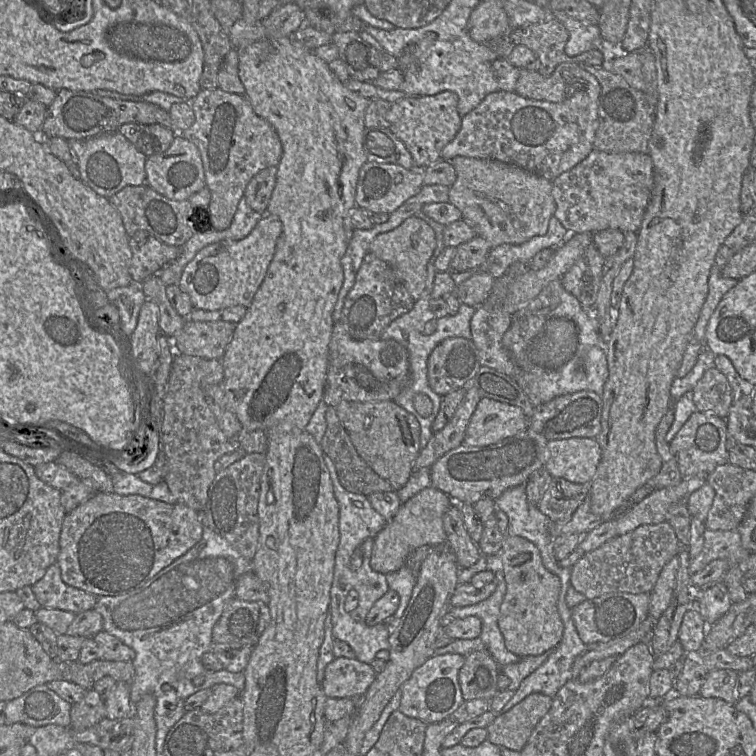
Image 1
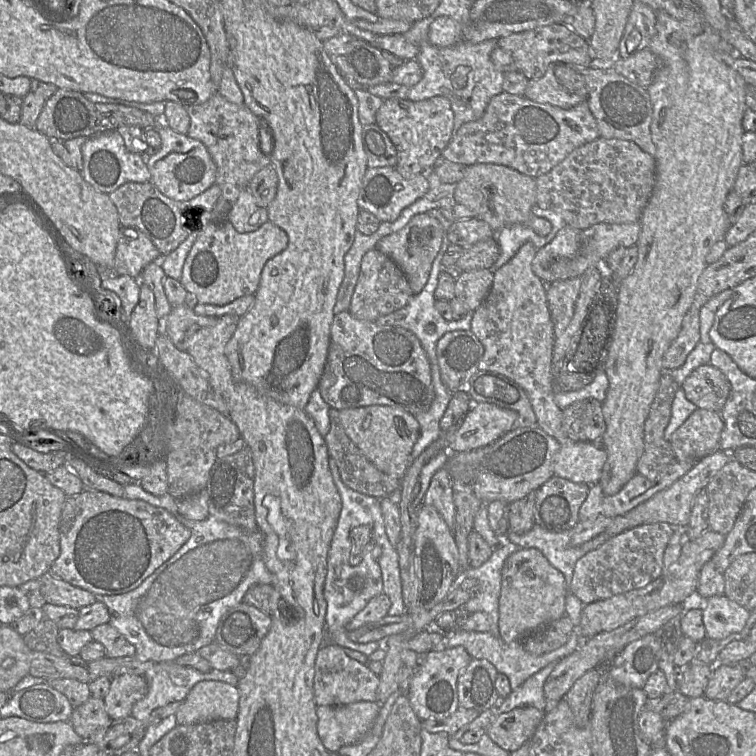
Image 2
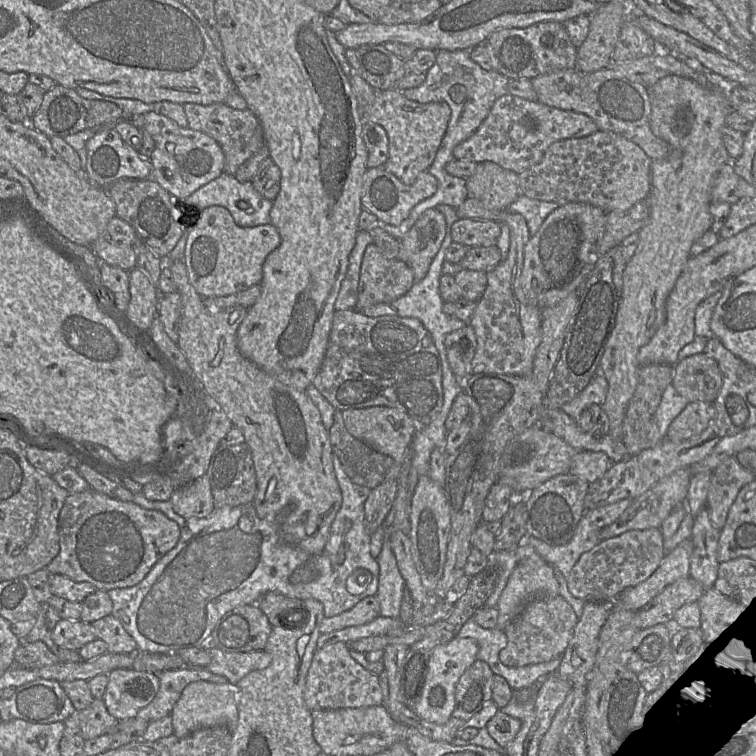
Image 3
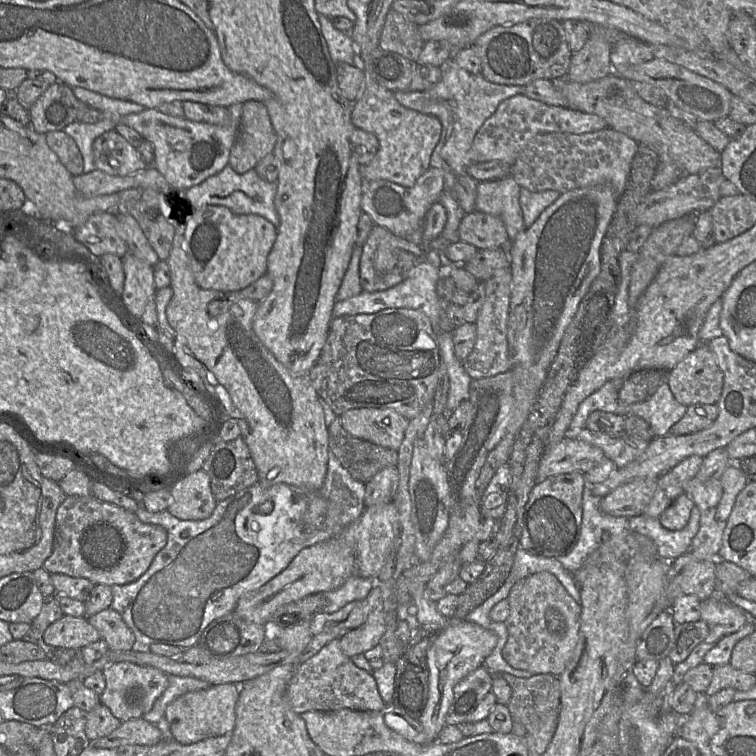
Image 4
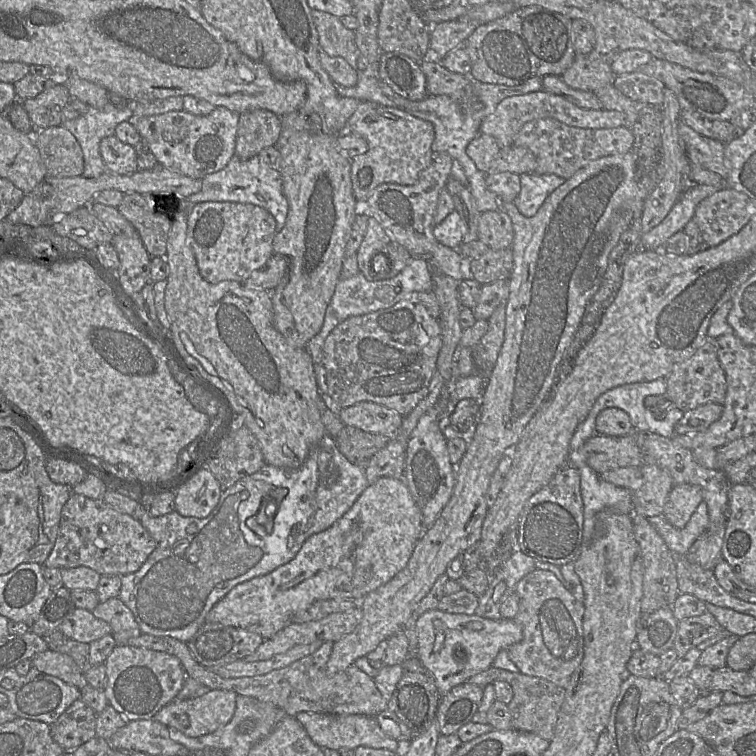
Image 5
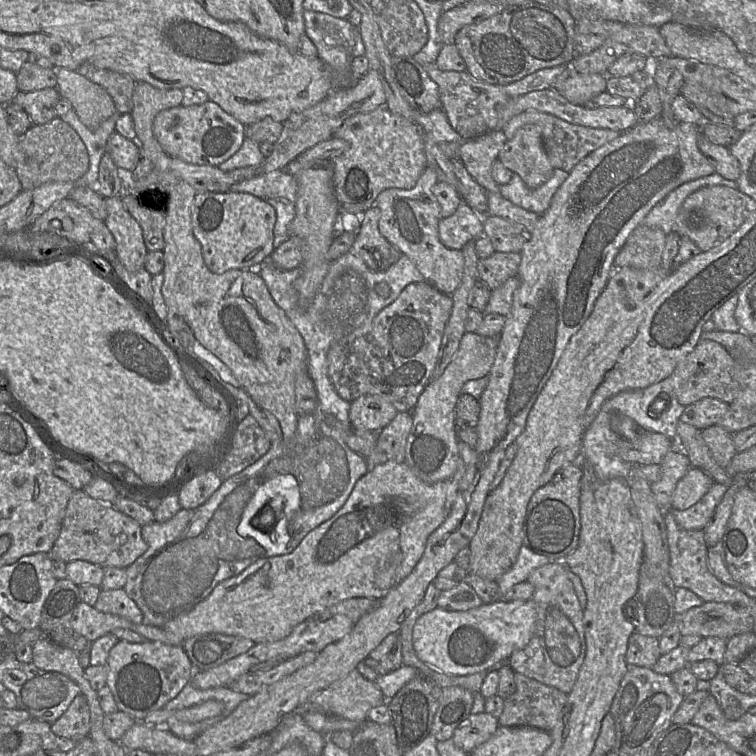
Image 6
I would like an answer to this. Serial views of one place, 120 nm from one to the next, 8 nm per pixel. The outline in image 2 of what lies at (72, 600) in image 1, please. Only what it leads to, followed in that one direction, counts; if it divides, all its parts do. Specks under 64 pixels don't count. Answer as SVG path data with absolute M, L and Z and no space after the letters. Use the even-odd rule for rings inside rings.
M47 572L39 579L40 593L46 603L80 609L97 601L97 595L72 586L52 573Z

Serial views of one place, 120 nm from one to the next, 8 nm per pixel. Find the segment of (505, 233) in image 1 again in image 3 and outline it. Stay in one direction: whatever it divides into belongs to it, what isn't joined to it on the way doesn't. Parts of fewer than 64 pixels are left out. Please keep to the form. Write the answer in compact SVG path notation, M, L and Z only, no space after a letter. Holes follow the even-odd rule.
M485 161L466 179L468 198L481 201L491 210L505 210L520 195L519 176L514 171Z

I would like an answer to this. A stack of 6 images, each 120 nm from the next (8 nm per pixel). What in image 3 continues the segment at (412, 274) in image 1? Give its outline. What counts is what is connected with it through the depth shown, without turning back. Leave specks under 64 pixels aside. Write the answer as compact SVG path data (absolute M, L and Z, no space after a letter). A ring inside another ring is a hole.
M431 208L422 213L410 230L399 240L397 259L403 261L412 269L414 282L421 281L427 275L431 262L441 247L445 231L444 215L436 208Z

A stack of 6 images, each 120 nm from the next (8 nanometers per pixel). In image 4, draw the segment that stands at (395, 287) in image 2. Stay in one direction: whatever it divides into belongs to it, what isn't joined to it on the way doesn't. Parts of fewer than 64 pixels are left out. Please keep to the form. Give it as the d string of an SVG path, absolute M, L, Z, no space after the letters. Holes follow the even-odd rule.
M374 225L363 244L359 269L360 285L363 291L384 291L405 280L412 268L421 260L413 254L400 253L397 264L388 272L381 273L375 269L375 253L379 243L389 233L384 227Z

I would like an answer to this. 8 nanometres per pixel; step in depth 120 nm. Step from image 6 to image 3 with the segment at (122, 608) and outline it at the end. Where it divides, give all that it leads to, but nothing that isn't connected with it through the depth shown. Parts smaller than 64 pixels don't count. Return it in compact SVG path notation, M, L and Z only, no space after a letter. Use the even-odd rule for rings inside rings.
M113 615L90 623L96 637L107 644L108 652L131 653L139 651L135 640Z

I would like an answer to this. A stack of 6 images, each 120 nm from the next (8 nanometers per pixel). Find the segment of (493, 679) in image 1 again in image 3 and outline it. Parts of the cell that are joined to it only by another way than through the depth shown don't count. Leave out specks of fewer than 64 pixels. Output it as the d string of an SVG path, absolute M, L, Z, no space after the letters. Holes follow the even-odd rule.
M476 660L459 678L455 689L452 717L466 721L492 699L494 673L490 666Z

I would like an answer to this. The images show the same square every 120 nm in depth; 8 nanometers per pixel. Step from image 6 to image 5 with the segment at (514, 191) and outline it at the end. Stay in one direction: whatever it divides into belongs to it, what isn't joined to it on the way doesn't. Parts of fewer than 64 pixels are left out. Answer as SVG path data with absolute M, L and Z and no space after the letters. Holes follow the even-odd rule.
M521 174L520 192L513 201L525 217L533 217L544 201L566 180L554 174Z

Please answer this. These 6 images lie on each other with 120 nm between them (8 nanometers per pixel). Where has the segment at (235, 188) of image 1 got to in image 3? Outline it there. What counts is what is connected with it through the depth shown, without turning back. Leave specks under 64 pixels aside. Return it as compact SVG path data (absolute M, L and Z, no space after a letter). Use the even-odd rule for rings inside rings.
M195 103L183 104L188 127L203 132L212 137L222 148L225 163L224 172L235 175L238 168L265 144L261 124L256 115L249 109L237 110L226 103L213 103L201 105Z

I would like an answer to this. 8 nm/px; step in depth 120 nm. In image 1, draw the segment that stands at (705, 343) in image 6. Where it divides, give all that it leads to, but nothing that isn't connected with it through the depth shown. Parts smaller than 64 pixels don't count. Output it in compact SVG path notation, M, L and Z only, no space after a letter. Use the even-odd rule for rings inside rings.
M718 369L707 370L691 392L698 412L727 418L733 399L732 388Z

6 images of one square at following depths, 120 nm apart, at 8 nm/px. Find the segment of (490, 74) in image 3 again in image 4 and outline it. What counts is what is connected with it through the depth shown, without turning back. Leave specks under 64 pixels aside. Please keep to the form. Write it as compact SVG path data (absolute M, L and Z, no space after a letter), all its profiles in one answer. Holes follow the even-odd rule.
M452 59L441 66L441 72L441 80L426 91L395 91L393 94L404 107L422 114L433 115L440 120L441 136L431 155L430 167L443 171L444 191L451 192L456 197L466 214L475 211L479 183L467 172L467 167L474 163L468 158L474 137L502 101L518 94L524 95L524 86L489 82L481 74L471 74L460 68Z

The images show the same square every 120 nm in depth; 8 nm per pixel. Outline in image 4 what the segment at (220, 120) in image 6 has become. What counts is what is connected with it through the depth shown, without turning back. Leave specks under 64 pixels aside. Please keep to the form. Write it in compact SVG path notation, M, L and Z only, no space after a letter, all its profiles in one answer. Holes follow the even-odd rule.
M242 103L227 107L230 124L215 125L190 121L159 112L156 108L145 108L139 113L119 118L117 124L124 124L137 131L154 148L154 166L177 192L184 192L220 172L228 163L231 148L236 140Z

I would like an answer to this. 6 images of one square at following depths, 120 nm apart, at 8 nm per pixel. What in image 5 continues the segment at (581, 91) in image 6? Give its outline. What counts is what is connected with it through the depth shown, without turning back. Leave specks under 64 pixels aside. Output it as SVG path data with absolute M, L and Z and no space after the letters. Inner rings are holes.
M578 56L560 76L572 89L596 92L610 84L615 77L608 63L586 56Z

